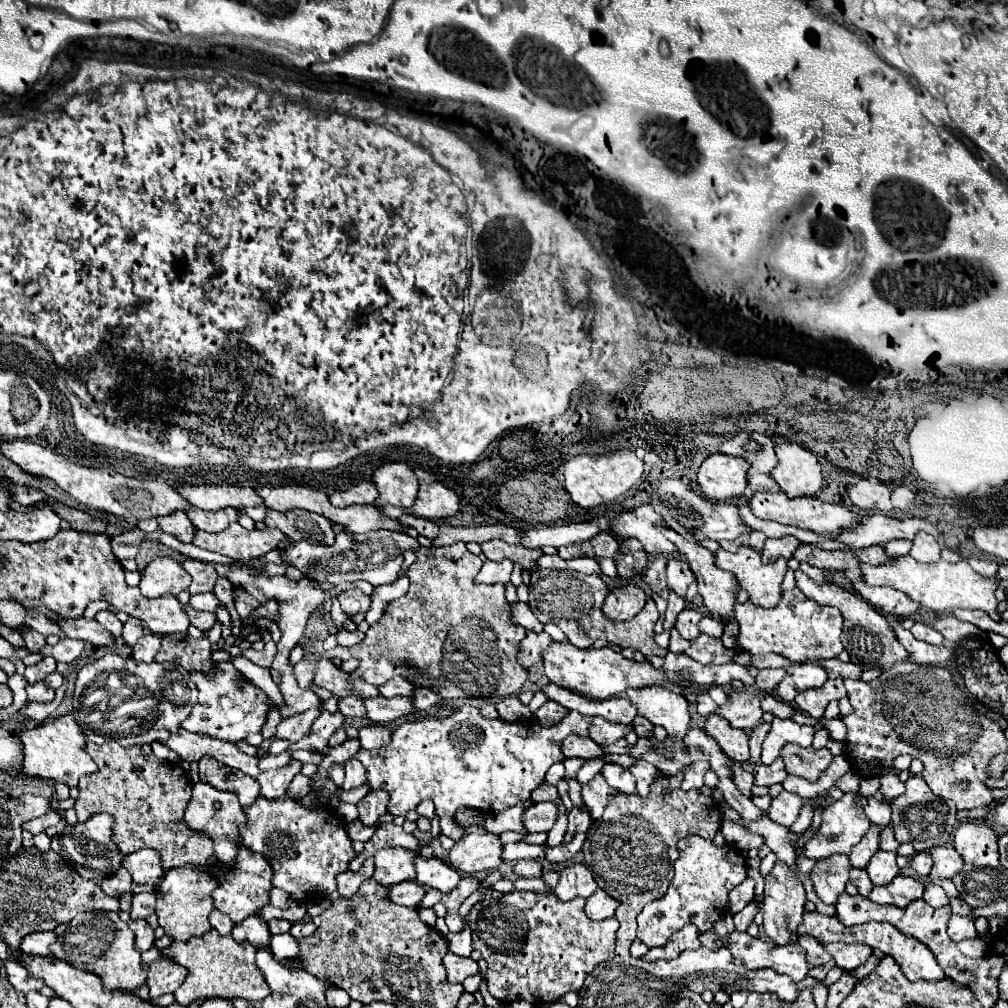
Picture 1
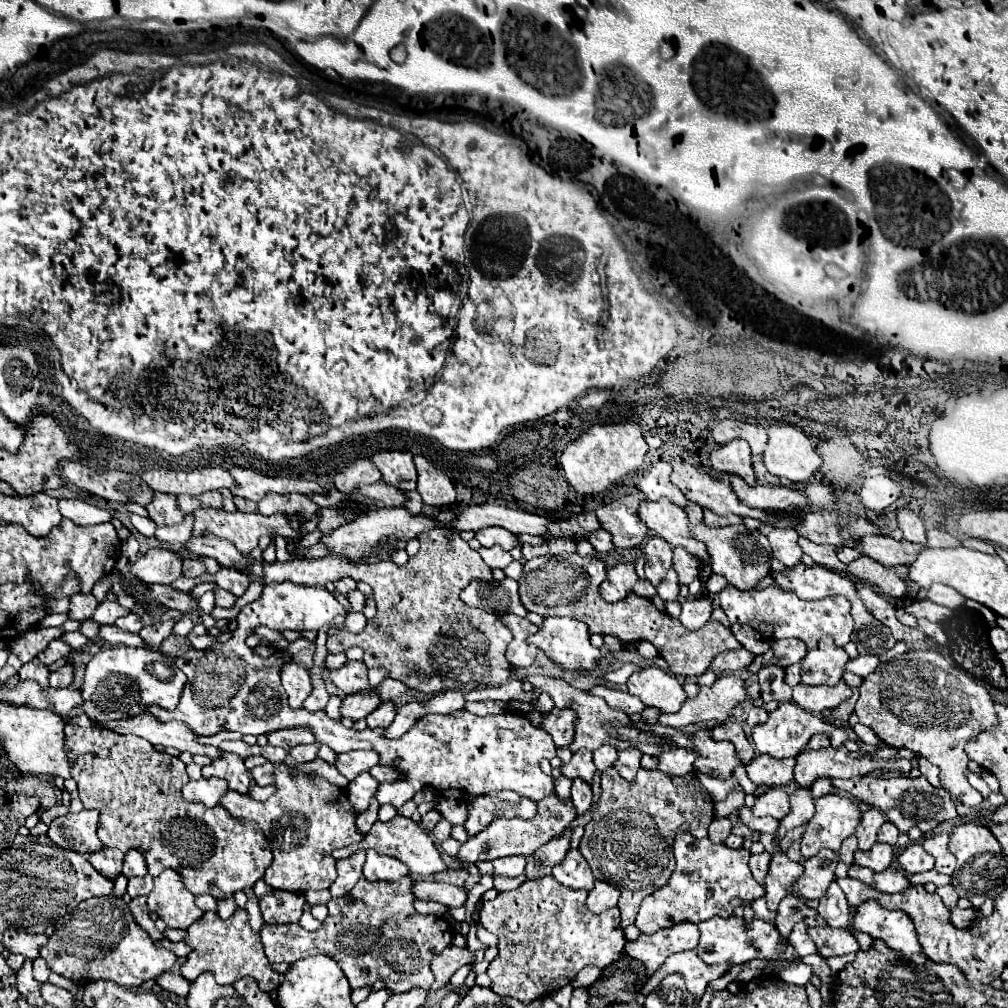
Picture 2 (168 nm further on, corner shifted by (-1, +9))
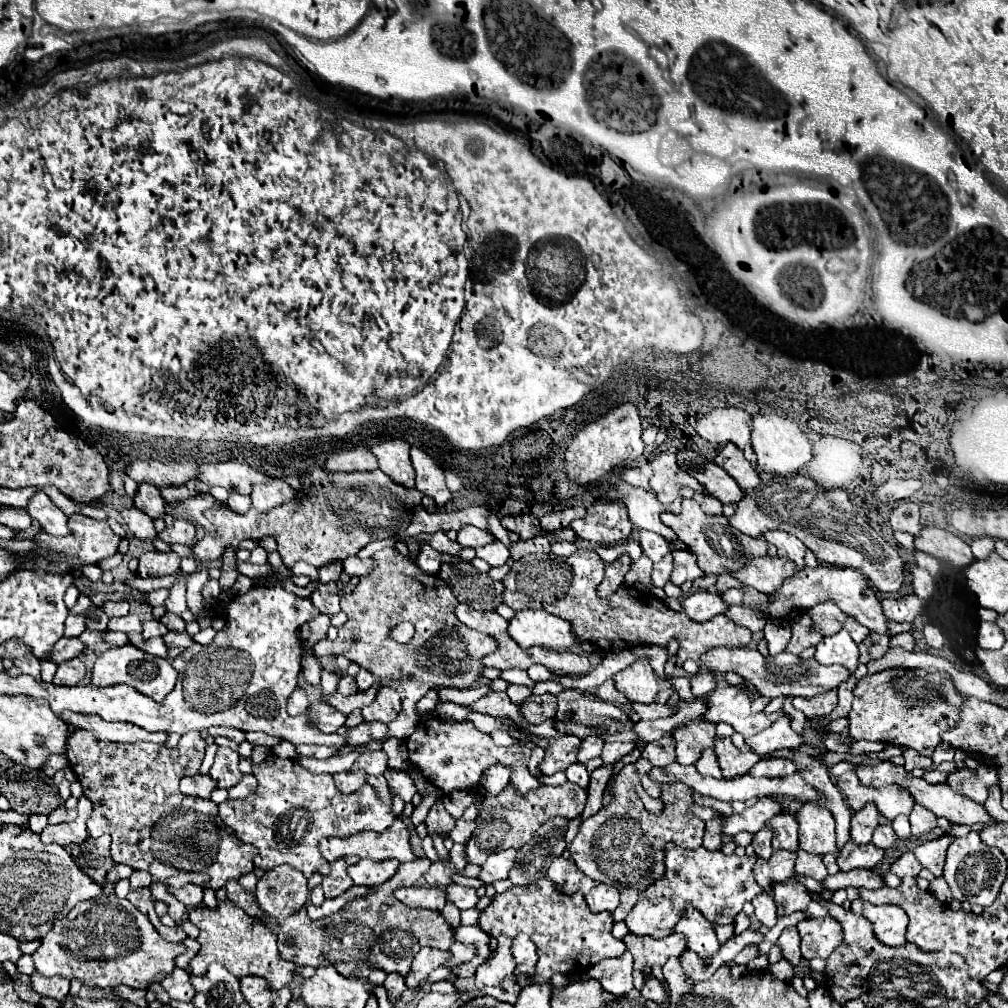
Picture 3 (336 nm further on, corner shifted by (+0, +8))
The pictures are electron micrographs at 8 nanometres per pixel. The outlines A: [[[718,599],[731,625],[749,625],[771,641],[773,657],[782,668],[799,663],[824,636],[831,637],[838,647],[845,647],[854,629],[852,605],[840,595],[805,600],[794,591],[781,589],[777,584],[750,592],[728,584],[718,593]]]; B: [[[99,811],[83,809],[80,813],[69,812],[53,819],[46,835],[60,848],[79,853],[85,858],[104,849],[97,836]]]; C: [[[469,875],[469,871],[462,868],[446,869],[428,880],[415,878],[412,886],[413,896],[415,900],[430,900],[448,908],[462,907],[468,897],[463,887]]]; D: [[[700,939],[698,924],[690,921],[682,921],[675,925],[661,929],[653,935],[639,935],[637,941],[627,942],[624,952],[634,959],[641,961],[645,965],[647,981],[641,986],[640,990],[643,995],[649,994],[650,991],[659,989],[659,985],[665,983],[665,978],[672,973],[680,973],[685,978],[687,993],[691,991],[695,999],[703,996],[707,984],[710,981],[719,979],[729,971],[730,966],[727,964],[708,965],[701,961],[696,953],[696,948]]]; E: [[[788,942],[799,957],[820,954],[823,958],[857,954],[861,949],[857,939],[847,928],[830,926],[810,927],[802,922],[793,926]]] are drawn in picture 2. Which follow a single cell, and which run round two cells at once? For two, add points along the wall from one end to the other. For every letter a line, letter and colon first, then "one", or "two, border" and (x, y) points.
A: two, border (771, 642), (778, 638), (793, 637), (799, 639), (808, 649)
B: one
C: two, border (431, 879), (454, 884), (462, 888)
D: two, border (695, 950), (691, 949), (671, 954), (647, 977)
E: two, border (808, 928), (808, 936), (819, 953)

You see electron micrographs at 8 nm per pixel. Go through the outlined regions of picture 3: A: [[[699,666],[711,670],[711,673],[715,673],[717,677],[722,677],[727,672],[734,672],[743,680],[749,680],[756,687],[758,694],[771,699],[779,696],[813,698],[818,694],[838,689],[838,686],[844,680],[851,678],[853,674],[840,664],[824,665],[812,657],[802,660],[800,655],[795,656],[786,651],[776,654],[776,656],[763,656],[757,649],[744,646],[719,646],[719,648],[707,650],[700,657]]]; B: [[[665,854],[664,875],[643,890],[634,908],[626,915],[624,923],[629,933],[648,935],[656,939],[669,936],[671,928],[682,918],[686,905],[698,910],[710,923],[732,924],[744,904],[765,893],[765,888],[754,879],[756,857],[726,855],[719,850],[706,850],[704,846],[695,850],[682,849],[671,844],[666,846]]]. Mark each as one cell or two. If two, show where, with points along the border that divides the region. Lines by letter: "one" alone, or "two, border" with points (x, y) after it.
A: one
B: one

